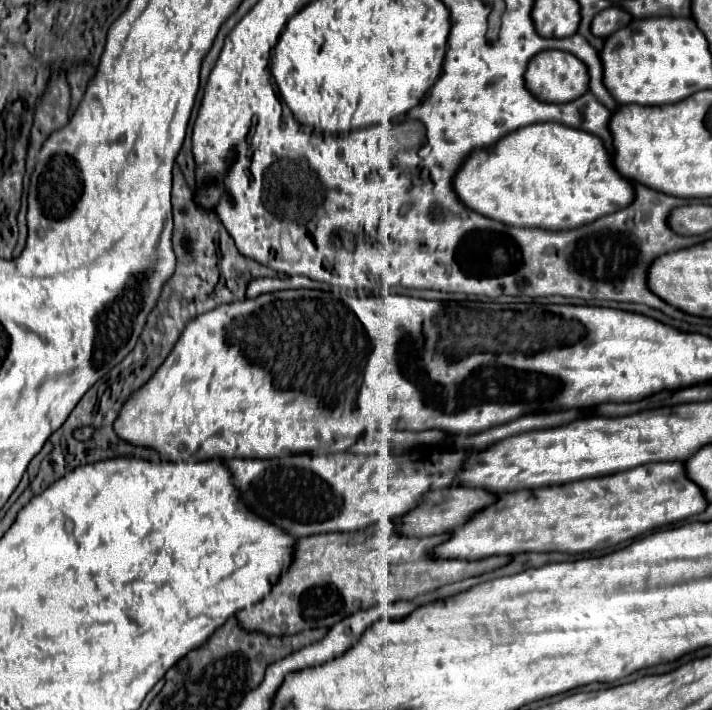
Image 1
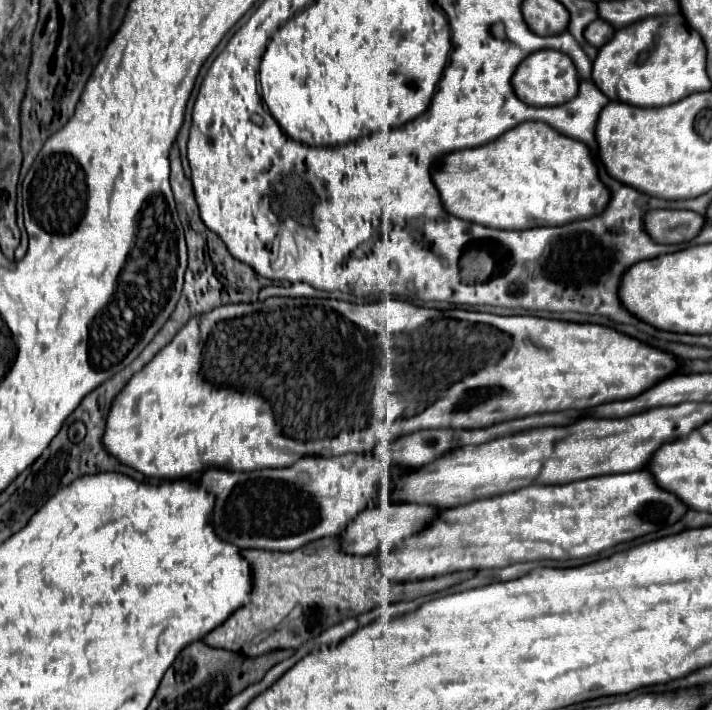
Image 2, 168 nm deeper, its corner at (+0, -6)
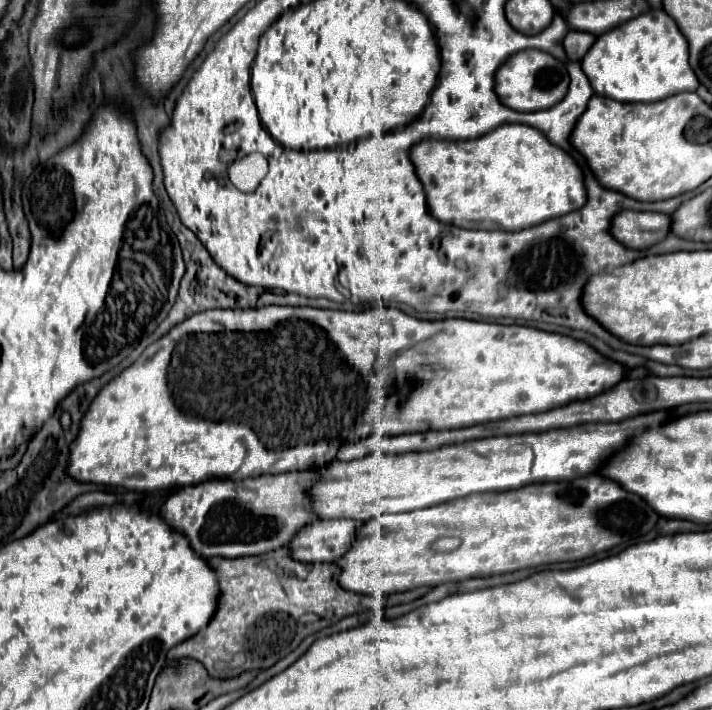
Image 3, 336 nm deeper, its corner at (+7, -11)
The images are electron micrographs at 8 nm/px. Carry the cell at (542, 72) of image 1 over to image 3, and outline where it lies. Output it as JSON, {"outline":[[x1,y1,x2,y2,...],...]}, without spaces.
{"outline":[[526,49,508,57,496,73,496,95,498,99,516,111,540,111,560,103,568,93,566,65,540,49]]}

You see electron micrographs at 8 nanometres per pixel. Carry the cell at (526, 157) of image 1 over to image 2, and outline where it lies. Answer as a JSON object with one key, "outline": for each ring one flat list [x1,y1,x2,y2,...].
{"outline":[[523,122,507,130,501,138,477,148,455,150,441,156,431,166,431,180,439,190,443,208,475,224,505,230,525,230,535,226,563,226,577,218,589,218,605,210,609,202,609,190,597,176,595,160,583,142,575,142,543,122]]}

